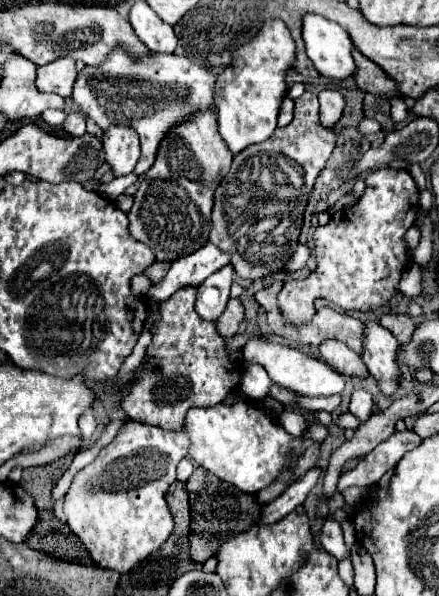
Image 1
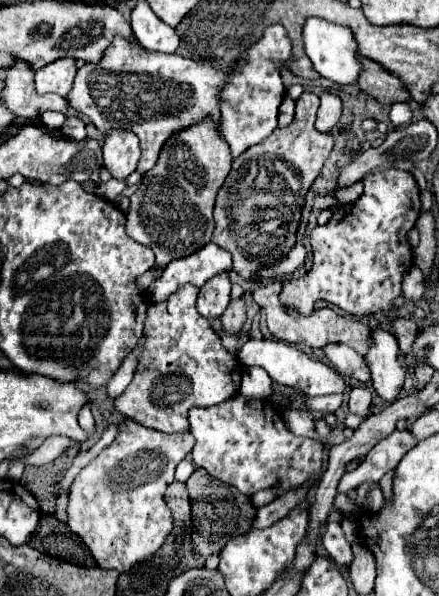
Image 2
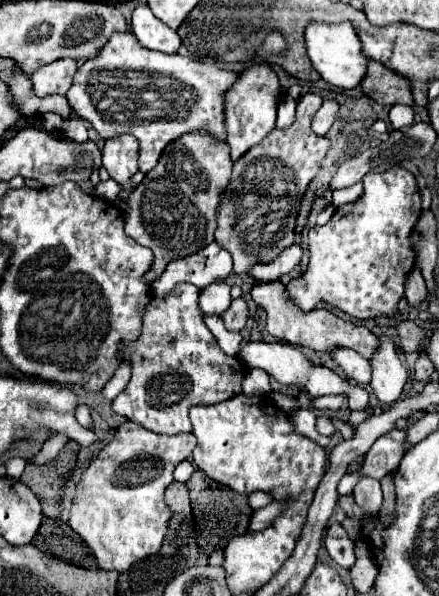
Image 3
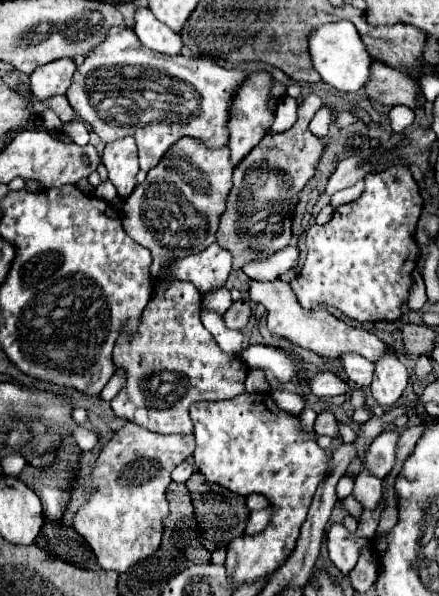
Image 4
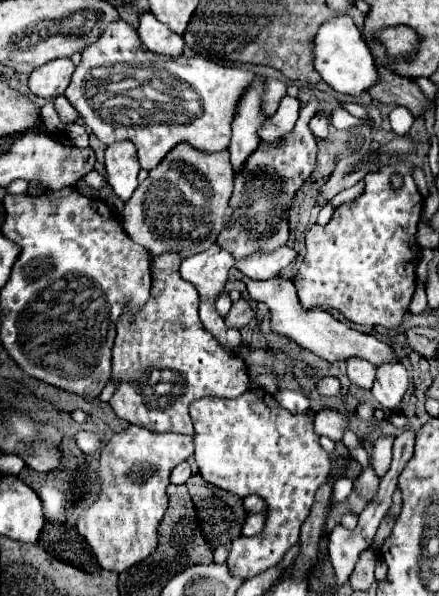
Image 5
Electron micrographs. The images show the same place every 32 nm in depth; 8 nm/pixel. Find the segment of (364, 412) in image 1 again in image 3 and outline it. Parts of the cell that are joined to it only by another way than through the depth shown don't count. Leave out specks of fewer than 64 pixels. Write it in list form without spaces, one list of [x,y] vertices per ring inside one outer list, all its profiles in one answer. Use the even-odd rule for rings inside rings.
[[[352,386],[348,392],[350,410],[368,410],[368,392],[360,386]]]

